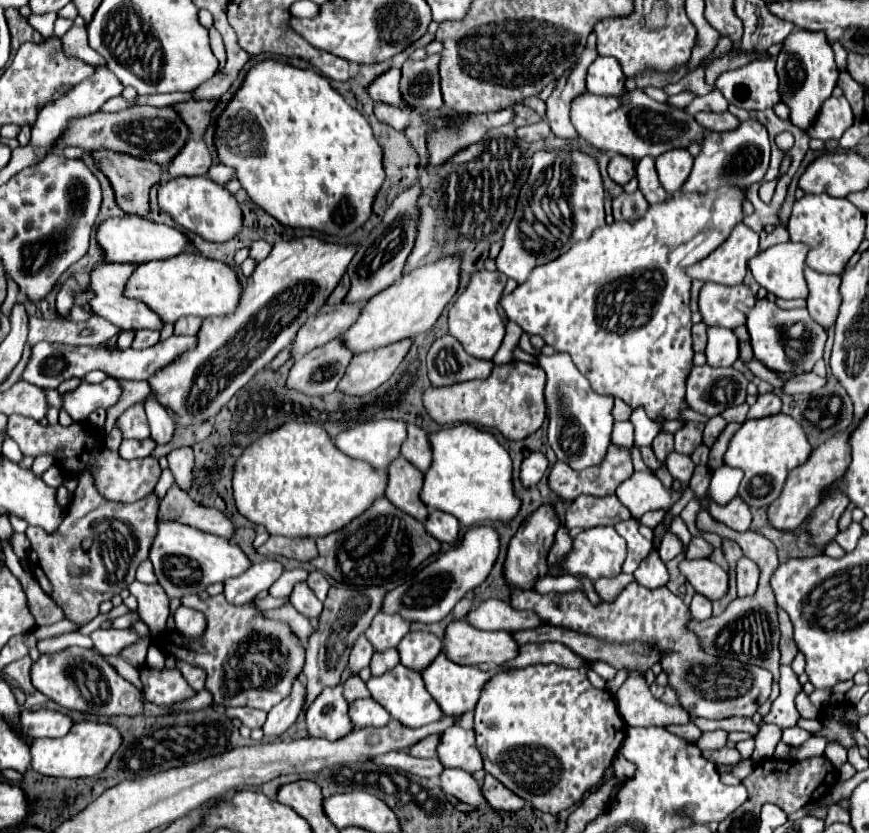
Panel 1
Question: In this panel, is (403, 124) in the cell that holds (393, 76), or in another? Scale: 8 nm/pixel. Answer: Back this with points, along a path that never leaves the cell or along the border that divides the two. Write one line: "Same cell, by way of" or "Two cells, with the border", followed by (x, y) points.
Two cells, with the border (376, 105), (393, 105), (394, 107), (399, 107), (400, 109), (409, 111), (411, 112), (411, 114), (415, 116)

